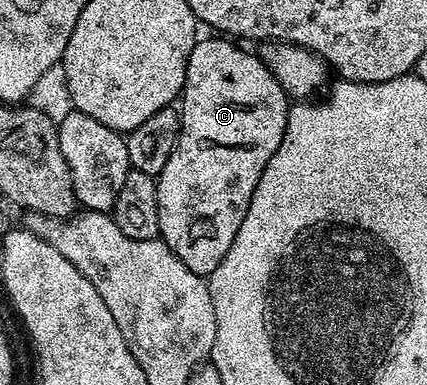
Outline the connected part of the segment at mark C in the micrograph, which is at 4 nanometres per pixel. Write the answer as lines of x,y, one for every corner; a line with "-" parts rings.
230,38
199,39
186,67
186,81
180,93
182,129
168,158
168,166
156,177
158,185
158,230
174,256
197,276
208,278
224,262
244,214
252,202
256,182
268,158
276,154
288,122
292,103
261,55
245,52
241,43

